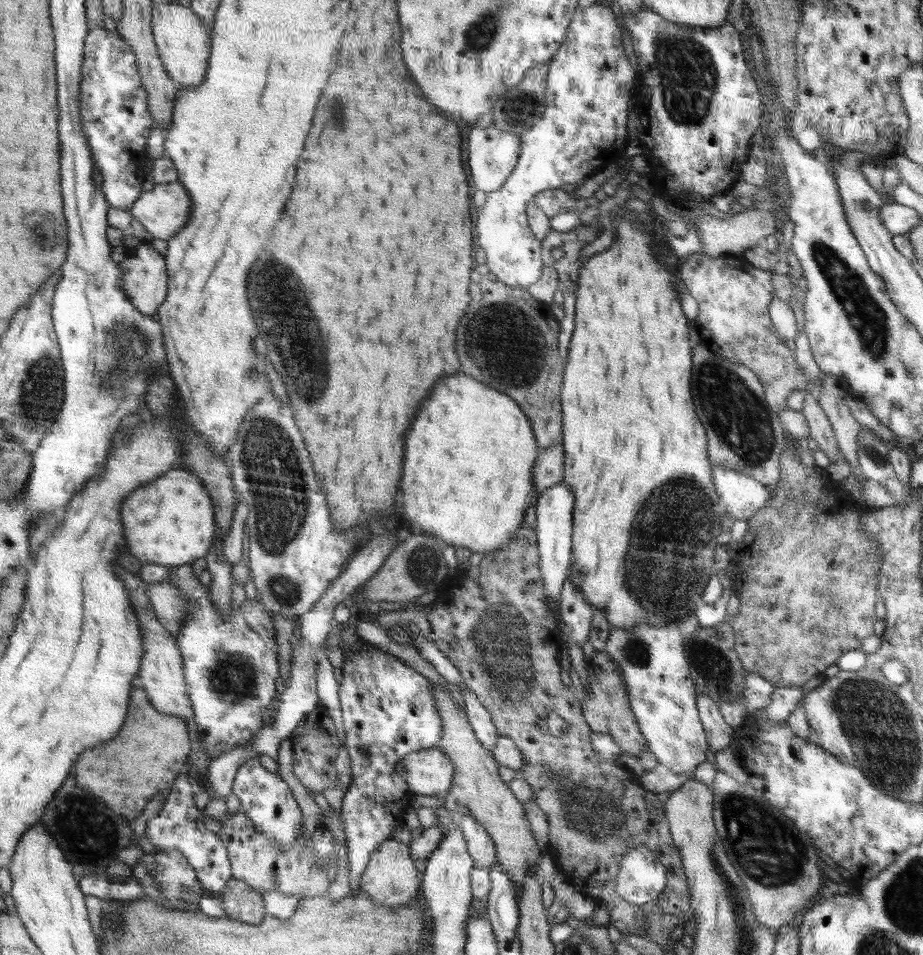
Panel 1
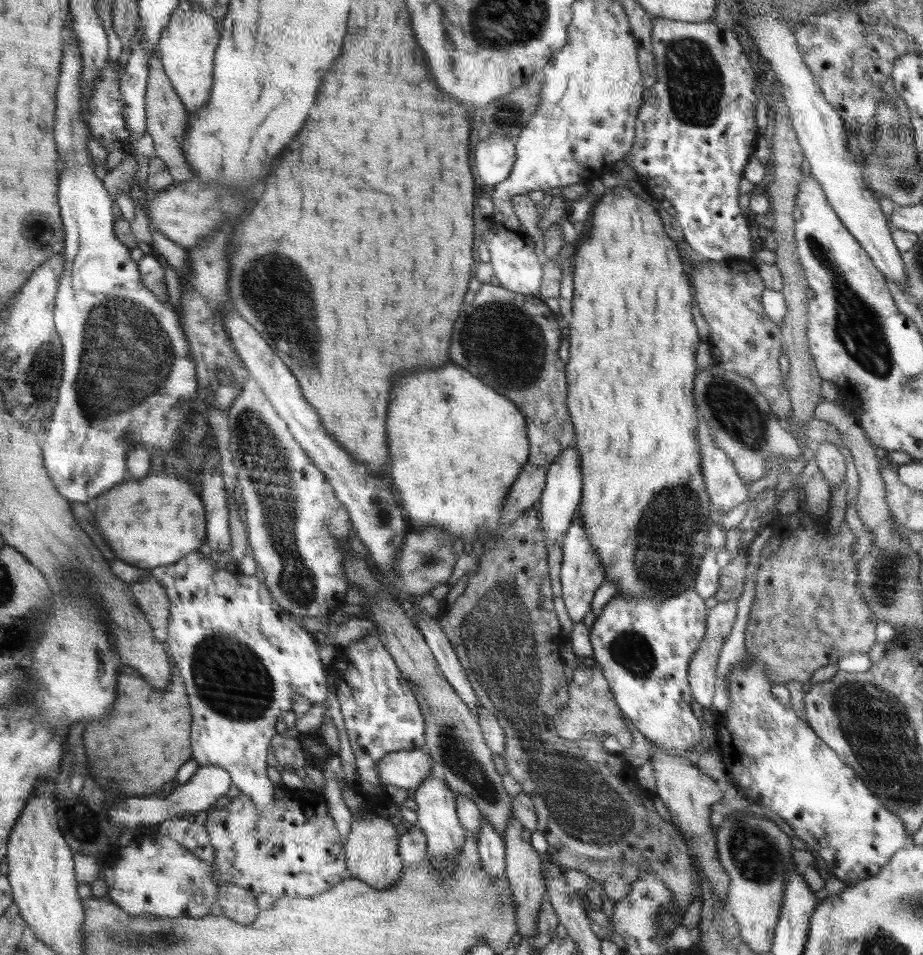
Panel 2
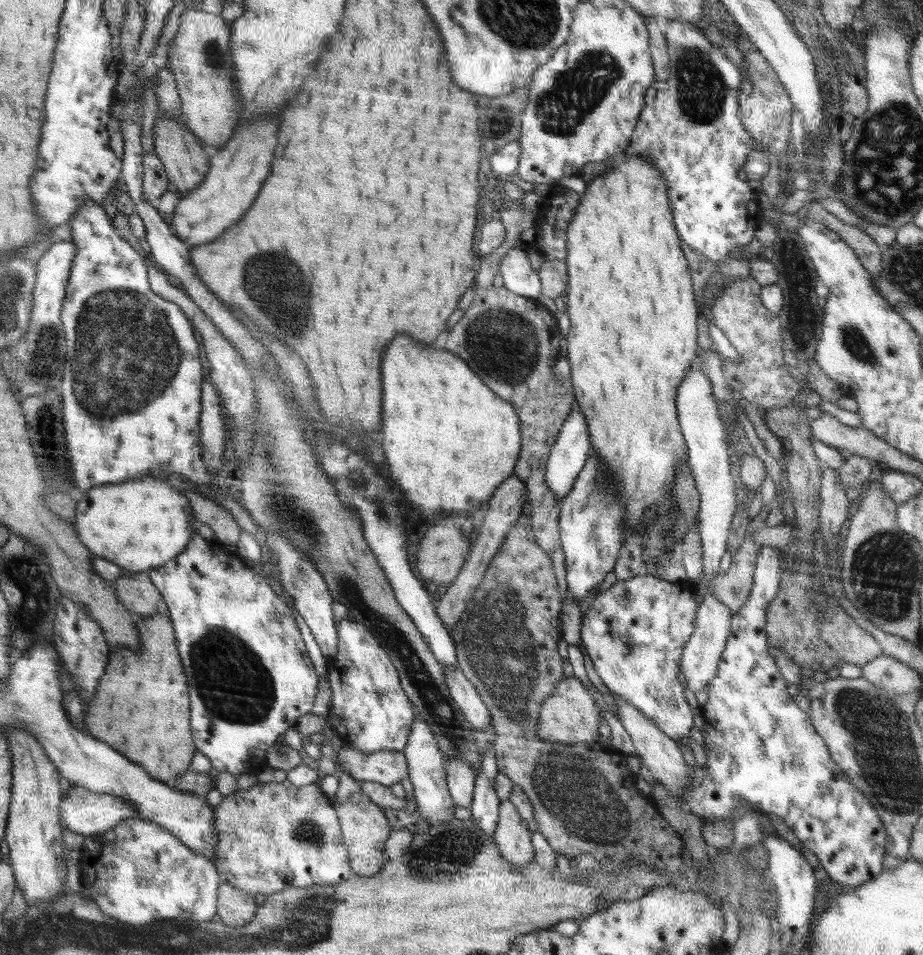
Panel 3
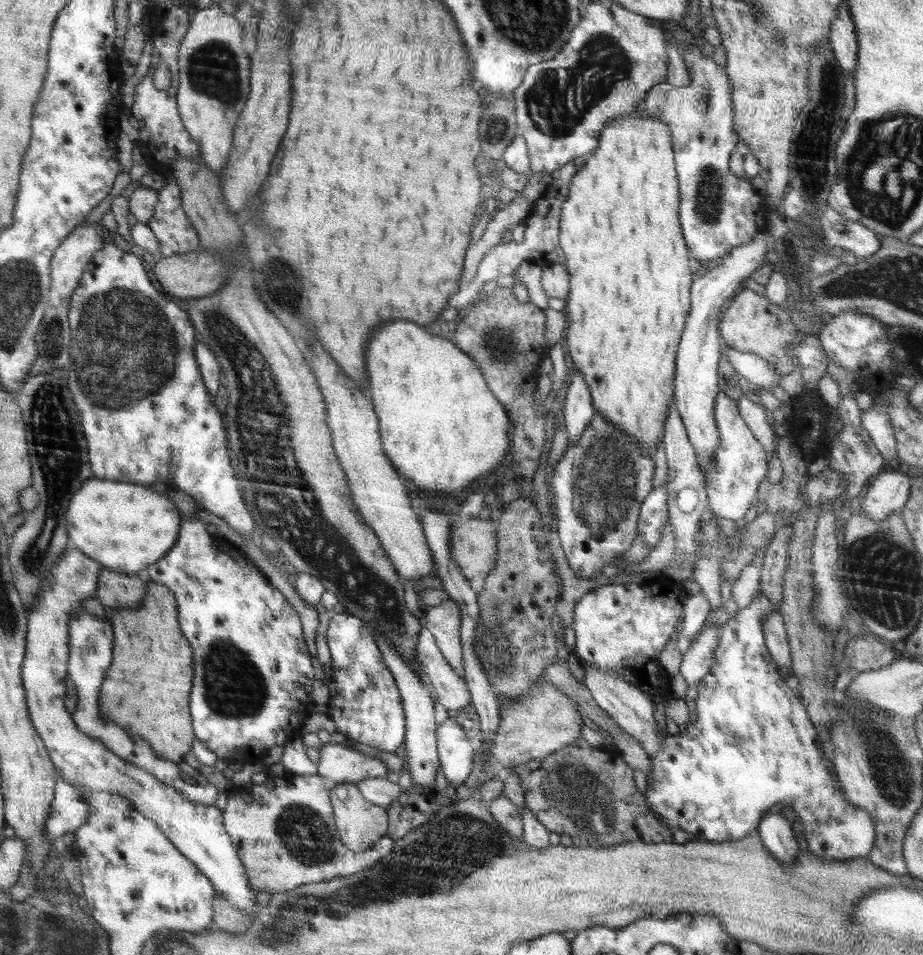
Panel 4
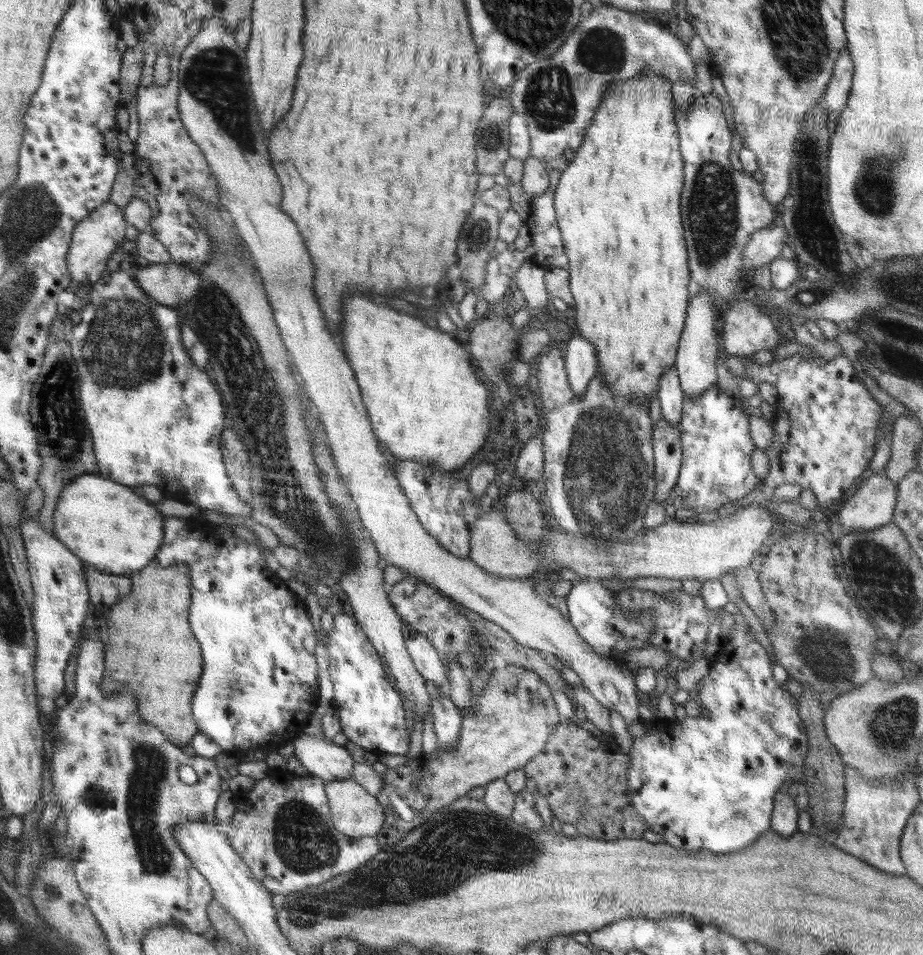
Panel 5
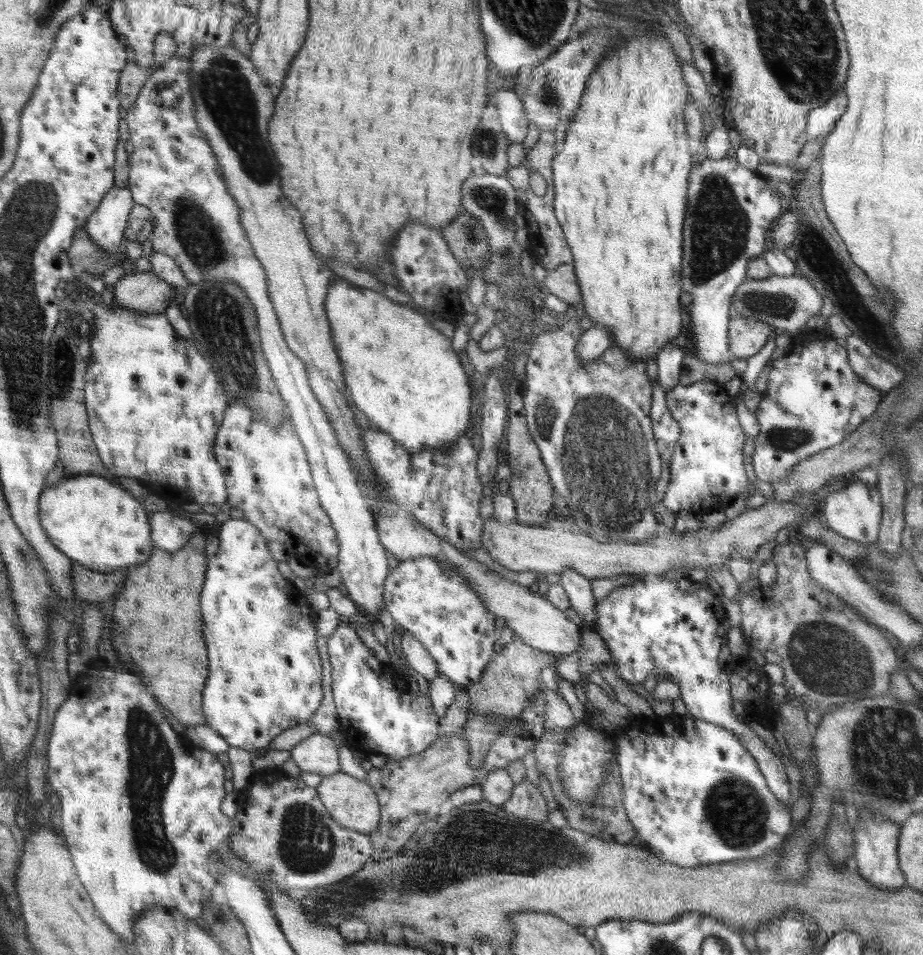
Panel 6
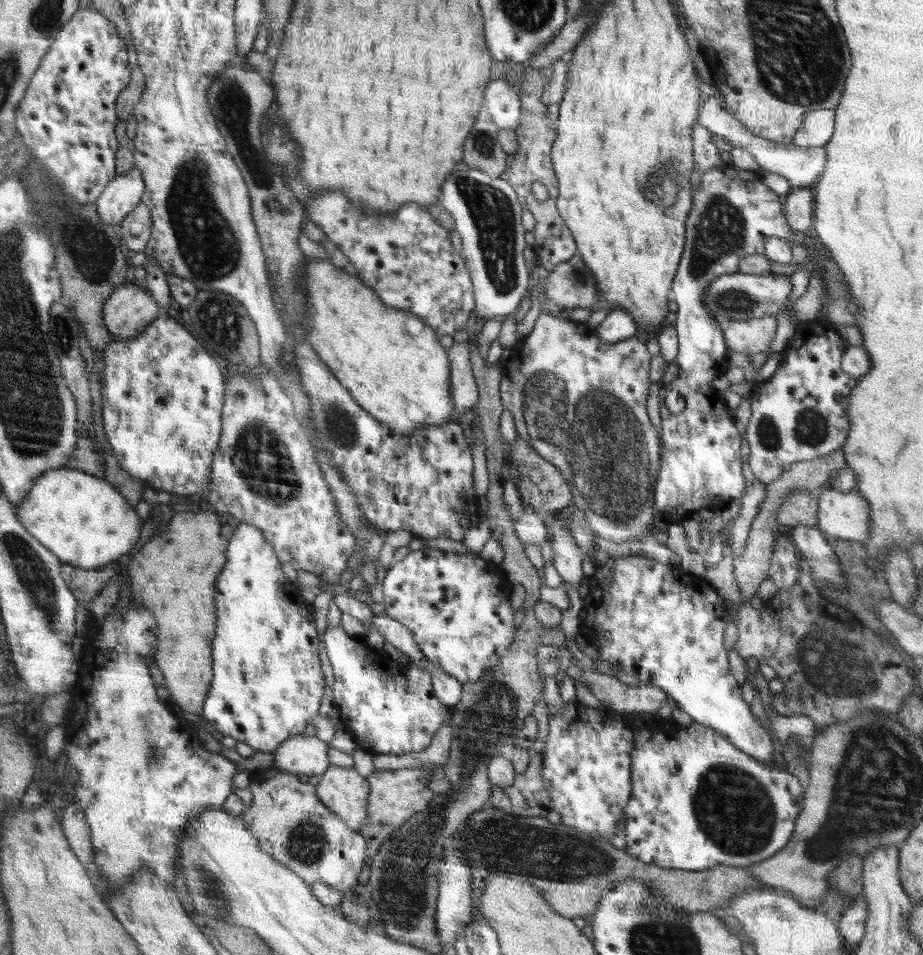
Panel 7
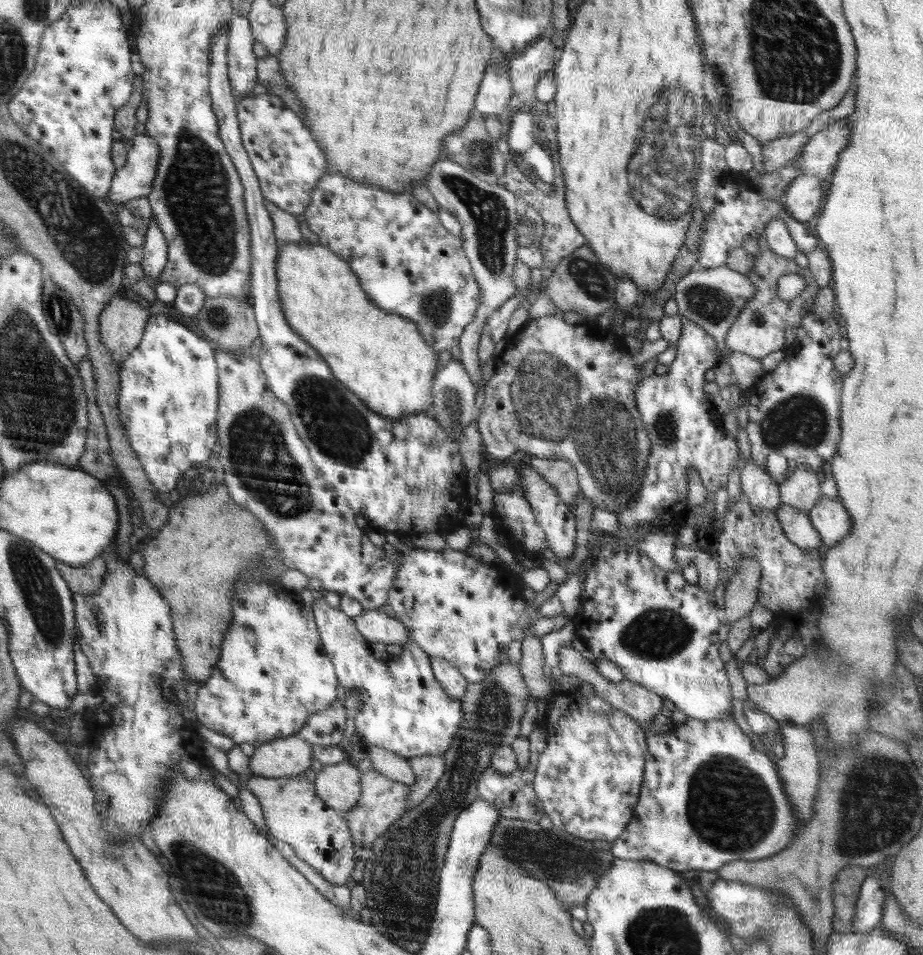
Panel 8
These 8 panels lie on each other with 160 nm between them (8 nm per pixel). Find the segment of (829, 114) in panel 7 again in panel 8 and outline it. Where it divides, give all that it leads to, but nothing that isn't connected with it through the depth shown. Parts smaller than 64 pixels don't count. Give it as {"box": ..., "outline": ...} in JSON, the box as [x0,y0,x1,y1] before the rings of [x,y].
{"box":[761,130,809,173],"outline":[[[801,130],[791,133],[790,136],[782,136],[776,140],[768,141],[761,148],[765,172],[770,173],[784,168],[791,159],[801,152],[809,138],[804,130]]]}

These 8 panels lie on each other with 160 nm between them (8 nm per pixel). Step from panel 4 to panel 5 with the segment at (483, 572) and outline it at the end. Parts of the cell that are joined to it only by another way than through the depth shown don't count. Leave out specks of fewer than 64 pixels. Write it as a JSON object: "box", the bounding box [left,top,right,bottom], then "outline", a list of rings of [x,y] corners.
{"box":[468,505,774,580],"outline":[[[748,505],[728,517],[707,523],[693,520],[666,520],[659,527],[642,530],[629,541],[601,546],[564,532],[560,525],[549,531],[537,543],[525,543],[509,525],[501,511],[492,510],[479,516],[472,528],[471,552],[468,560],[484,571],[509,579],[526,579],[535,572],[558,575],[563,569],[574,571],[577,577],[621,580],[656,576],[671,579],[720,579],[736,567],[749,567],[764,540],[774,534],[771,512],[760,505]]]}

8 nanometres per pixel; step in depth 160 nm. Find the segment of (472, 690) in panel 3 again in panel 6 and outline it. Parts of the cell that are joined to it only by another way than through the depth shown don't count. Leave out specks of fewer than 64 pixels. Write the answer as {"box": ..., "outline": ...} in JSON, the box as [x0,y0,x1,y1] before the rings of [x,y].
{"box":[400,630,440,681],"outline":[[[403,630],[400,649],[412,670],[419,672],[425,681],[436,678],[440,672],[436,661],[428,654],[426,647],[418,642],[409,631]]]}

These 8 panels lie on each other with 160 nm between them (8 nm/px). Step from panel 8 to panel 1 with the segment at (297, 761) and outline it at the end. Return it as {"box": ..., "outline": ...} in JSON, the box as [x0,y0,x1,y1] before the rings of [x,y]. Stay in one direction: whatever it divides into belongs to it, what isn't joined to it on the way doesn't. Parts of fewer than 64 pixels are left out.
{"box":[400,747,455,796],"outline":[[[437,747],[413,752],[411,755],[406,755],[400,762],[406,766],[406,776],[402,779],[418,795],[442,796],[452,788],[452,783],[455,782],[455,766],[442,749]]]}

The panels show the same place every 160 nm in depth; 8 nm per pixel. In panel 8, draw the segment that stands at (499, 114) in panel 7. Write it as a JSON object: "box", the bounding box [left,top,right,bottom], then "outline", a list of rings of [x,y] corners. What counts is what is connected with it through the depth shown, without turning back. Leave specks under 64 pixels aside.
{"box":[475,70,511,116],"outline":[[[488,70],[488,76],[484,76],[484,84],[480,84],[475,109],[479,110],[484,116],[489,114],[499,116],[507,108],[511,96],[510,76],[506,76],[506,72]]]}

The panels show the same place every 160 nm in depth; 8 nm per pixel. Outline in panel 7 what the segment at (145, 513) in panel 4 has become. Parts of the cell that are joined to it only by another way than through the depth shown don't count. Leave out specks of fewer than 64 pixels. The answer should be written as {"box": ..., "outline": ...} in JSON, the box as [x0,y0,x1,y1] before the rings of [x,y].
{"box":[15,467,141,569],"outline":[[[62,467],[43,472],[15,508],[19,521],[62,563],[99,569],[120,560],[140,538],[141,518],[108,481],[84,471]]]}

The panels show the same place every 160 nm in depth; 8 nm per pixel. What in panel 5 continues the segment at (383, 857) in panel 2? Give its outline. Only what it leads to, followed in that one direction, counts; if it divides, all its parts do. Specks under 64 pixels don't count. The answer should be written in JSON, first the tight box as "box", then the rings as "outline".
{"box":[328,779,386,838],"outline":[[[353,779],[328,782],[332,820],[340,834],[350,838],[372,837],[386,823],[386,813],[374,796]]]}

